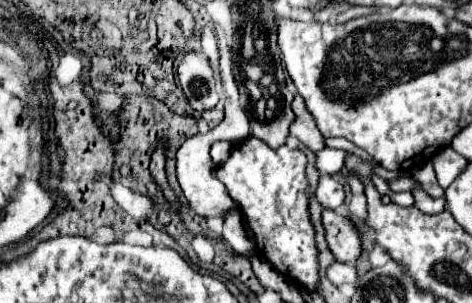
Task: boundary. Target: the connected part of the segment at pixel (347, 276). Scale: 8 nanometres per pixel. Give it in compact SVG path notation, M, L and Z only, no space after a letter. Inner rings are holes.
M335 262L333 266L329 266L327 276L333 284L357 284L357 270L353 264L343 264L343 262Z

